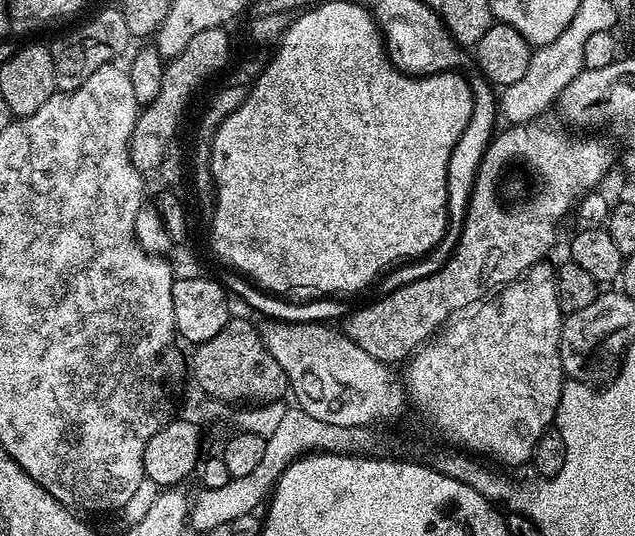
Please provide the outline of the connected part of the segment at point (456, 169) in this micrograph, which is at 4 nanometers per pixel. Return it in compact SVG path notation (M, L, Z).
M478 73L472 75L473 77L470 76L469 82L471 85L471 96L473 97L473 109L469 117L469 125L465 125L465 129L449 157L449 169L447 170L447 233L442 236L438 247L431 248L429 257L419 257L414 261L407 261L402 265L392 266L378 280L377 288L379 287L378 294L380 296L393 293L398 287L409 285L413 281L421 281L425 277L437 273L437 269L441 269L447 264L447 258L455 250L455 240L458 239L463 231L463 218L467 215L467 202L471 199L475 175L479 171L483 155L497 131L497 126L495 127L495 115L497 119L496 92L493 90L492 84L488 83L482 75Z

